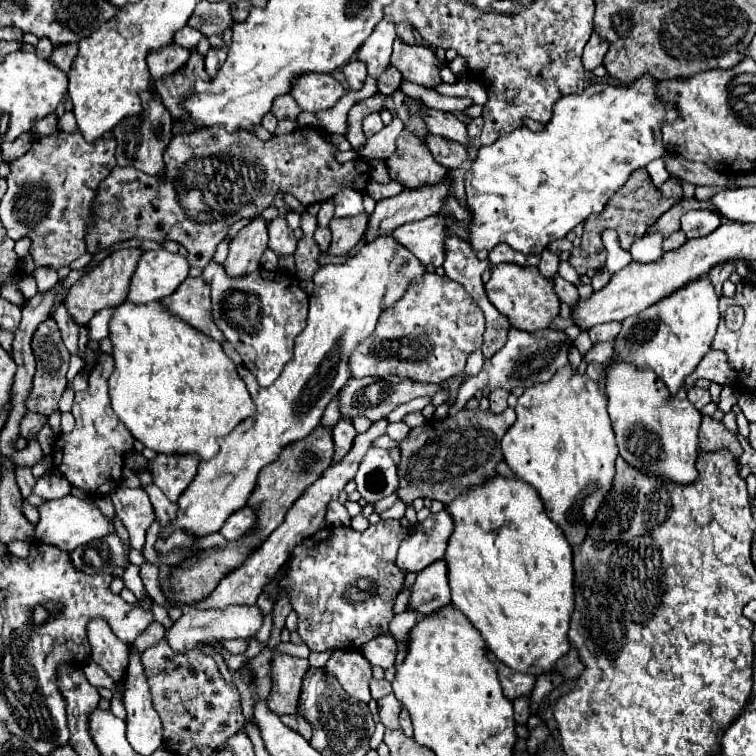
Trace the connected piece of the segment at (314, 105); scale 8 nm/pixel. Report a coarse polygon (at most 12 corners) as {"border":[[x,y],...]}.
{"border":[[307,73],[291,95],[303,111],[331,109],[345,89],[331,75]]}

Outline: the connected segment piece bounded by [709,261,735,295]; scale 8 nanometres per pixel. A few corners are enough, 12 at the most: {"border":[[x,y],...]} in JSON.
{"border":[[735,263],[715,265],[709,279],[719,295],[721,283],[725,283],[733,271]]}

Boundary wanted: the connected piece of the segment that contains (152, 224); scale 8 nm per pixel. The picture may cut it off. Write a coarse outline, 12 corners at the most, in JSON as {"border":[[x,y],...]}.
{"border":[[313,127],[269,141],[175,135],[161,179],[115,167],[85,237],[95,255],[169,239],[203,269],[277,193],[303,207],[369,163]]}

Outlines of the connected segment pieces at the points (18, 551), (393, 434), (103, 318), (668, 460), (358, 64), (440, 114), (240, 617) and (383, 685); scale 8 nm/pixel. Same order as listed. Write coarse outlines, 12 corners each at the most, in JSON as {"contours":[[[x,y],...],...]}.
{"contours":[[[27,541],[9,543],[9,553],[19,559],[29,555]],[[403,421],[389,423],[387,435],[395,441],[405,439],[409,433]],[[103,309],[89,321],[89,339],[101,341],[109,335],[113,309]],[[605,369],[621,457],[697,479],[701,413],[651,369]],[[353,59],[343,67],[351,91],[359,91],[367,77],[363,61]],[[421,107],[429,133],[467,145],[467,125],[453,113]],[[253,607],[191,609],[167,631],[175,653],[201,639],[255,637]],[[385,679],[369,681],[371,697],[379,701],[391,693],[391,683]]]}

